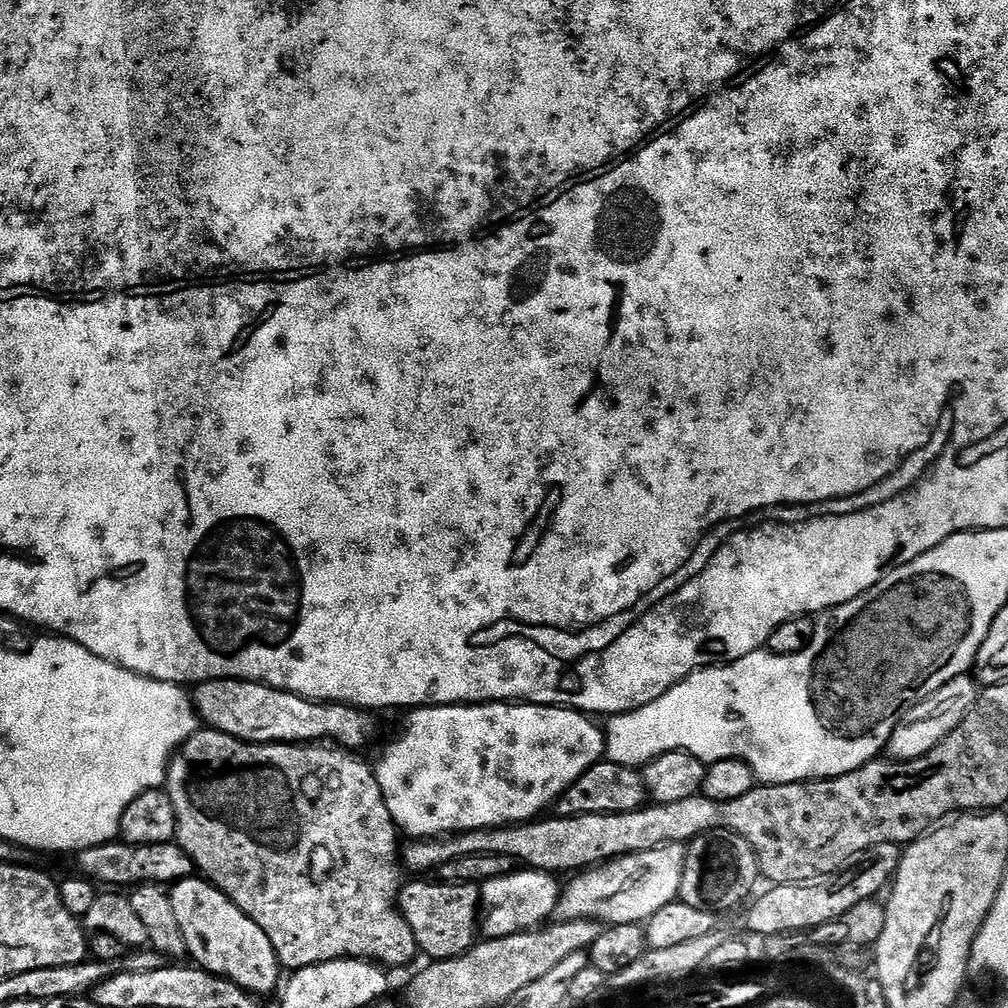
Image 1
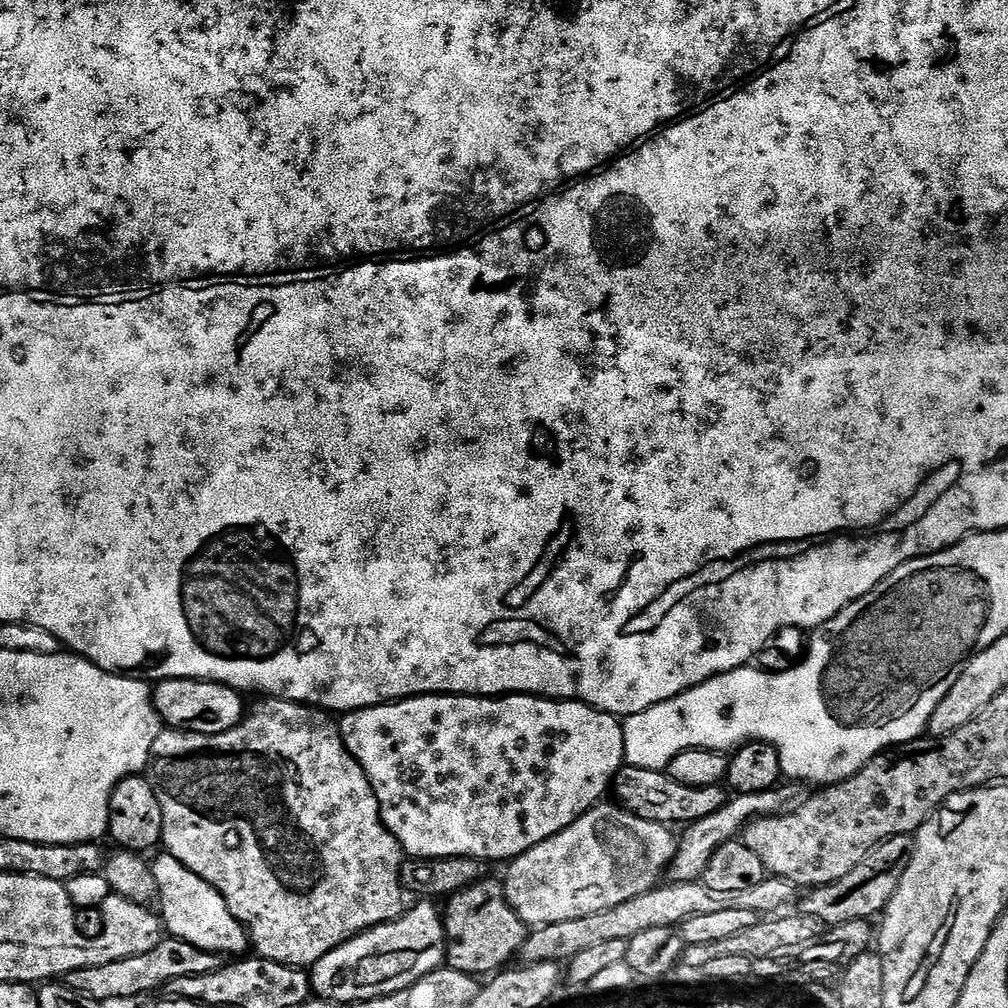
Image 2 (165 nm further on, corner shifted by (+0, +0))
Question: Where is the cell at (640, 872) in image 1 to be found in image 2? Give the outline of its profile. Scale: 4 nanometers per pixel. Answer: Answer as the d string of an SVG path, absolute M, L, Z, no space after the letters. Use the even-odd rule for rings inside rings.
M775 787L762 794L733 795L728 803L722 806L722 810L710 814L710 818L702 818L687 825L683 829L684 837L682 835L679 837L676 856L670 865L671 879L675 882L699 881L718 846L737 839L751 820L756 820L759 816L779 816L789 807L787 794L780 791L779 787Z

